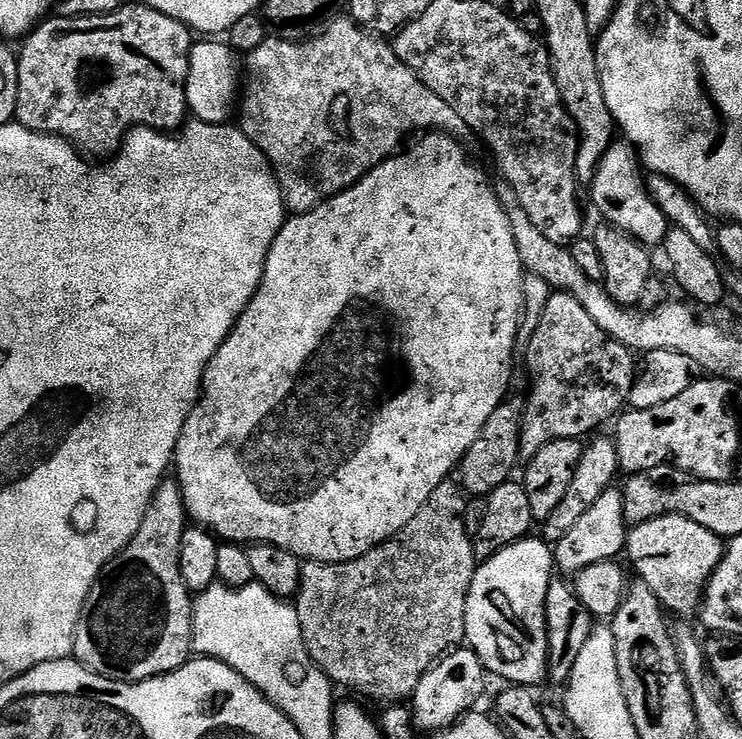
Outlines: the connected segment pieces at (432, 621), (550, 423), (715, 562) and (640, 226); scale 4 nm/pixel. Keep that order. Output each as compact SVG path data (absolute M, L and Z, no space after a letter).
M442 483L436 487L434 494L428 496L428 501L420 505L418 514L414 514L411 522L406 526L397 528L393 536L389 536L386 542L382 542L374 550L364 552L362 558L339 562L309 560L303 565L300 588L294 597L298 626L302 626L302 638L306 642L306 650L310 654L310 658L328 675L328 679L332 681L333 685L340 687L341 684L344 688L353 688L354 691L361 692L364 696L373 696L376 700L388 700L384 702L407 701L411 697L412 691L418 686L418 682L422 682L422 674L426 674L426 670L434 667L436 661L447 656L453 648L465 639L466 602L478 567L472 545L474 536L470 531L470 524L468 528L467 518L464 517L468 512L467 502L469 503L459 483Z
M556 290L551 293L542 312L541 322L526 347L528 372L532 375L532 393L524 404L524 420L520 424L521 461L532 460L534 454L542 450L542 446L555 440L584 438L587 432L602 427L608 419L611 421L629 403L632 386L638 375L638 364L632 361L633 353L610 339L569 292Z
M659 516L650 522L635 525L629 531L626 557L635 575L654 590L661 604L676 616L695 617L704 599L704 587L724 557L725 541L706 526L690 522L685 516Z
M627 142L609 145L596 171L591 173L592 204L600 211L600 220L631 236L649 250L659 249L667 238L670 225L666 214L650 198L644 185L645 173L637 153Z

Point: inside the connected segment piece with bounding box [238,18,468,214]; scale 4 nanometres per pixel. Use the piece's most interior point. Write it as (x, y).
(305, 109)

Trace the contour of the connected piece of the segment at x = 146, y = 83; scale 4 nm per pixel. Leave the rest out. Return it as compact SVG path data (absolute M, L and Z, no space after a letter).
M121 6L104 15L52 19L37 24L23 41L24 49L18 52L15 119L19 124L35 132L59 136L77 152L92 157L103 152L115 153L124 137L134 128L172 134L185 123L184 116L189 115L186 82L190 44L172 36L170 29L160 28L160 13L143 6Z

